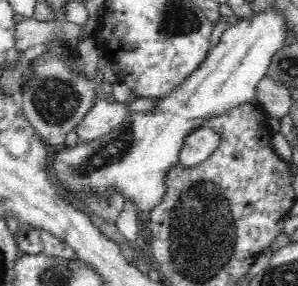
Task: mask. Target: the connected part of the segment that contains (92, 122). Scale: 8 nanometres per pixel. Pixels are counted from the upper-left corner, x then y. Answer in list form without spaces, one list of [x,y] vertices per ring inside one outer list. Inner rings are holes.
[[[94,89],[92,107],[88,109],[88,113],[76,125],[79,135],[78,141],[84,142],[96,139],[96,137],[104,135],[106,131],[110,131],[112,127],[116,127],[122,121],[122,117],[128,113],[125,106],[126,103],[120,104],[118,101],[110,104],[106,101],[106,98],[98,96]]]

